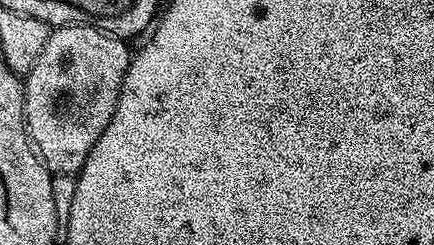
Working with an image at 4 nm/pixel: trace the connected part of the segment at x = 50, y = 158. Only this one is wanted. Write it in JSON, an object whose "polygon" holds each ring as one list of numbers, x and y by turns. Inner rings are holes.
{"polygon":[[63,24,55,27,50,33,48,42,44,46,44,54,40,54,40,58,36,62,36,66,32,66,32,70,25,73,24,83,26,85,26,131,30,134,30,143,34,145,39,156,42,157,42,163,50,169,51,173,60,176,74,176,84,166,84,162,88,158,88,154,92,150,92,146,96,146,96,142,100,138,100,134,104,134,104,130,108,126,108,122,112,122,112,114,118,105,120,98,120,90,124,82,124,74,128,70,132,59,131,49,126,49,127,41,125,39,111,36,108,32,103,32,100,28,91,28,89,24]]}

